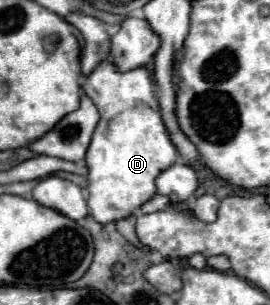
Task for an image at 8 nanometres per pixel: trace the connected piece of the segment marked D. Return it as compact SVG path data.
M110 58L104 60L84 80L82 88L84 88L86 96L100 110L100 122L94 130L90 148L86 152L88 192L90 192L88 194L88 208L90 208L90 214L94 216L94 220L100 222L100 224L114 222L118 218L130 216L140 204L150 200L156 194L156 182L154 182L156 176L178 160L178 150L176 150L176 146L174 146L174 142L168 134L168 128L162 120L160 104L158 104L158 98L154 96L152 86L154 86L152 72L146 66L134 68L134 70L128 70L128 72L120 72Z

